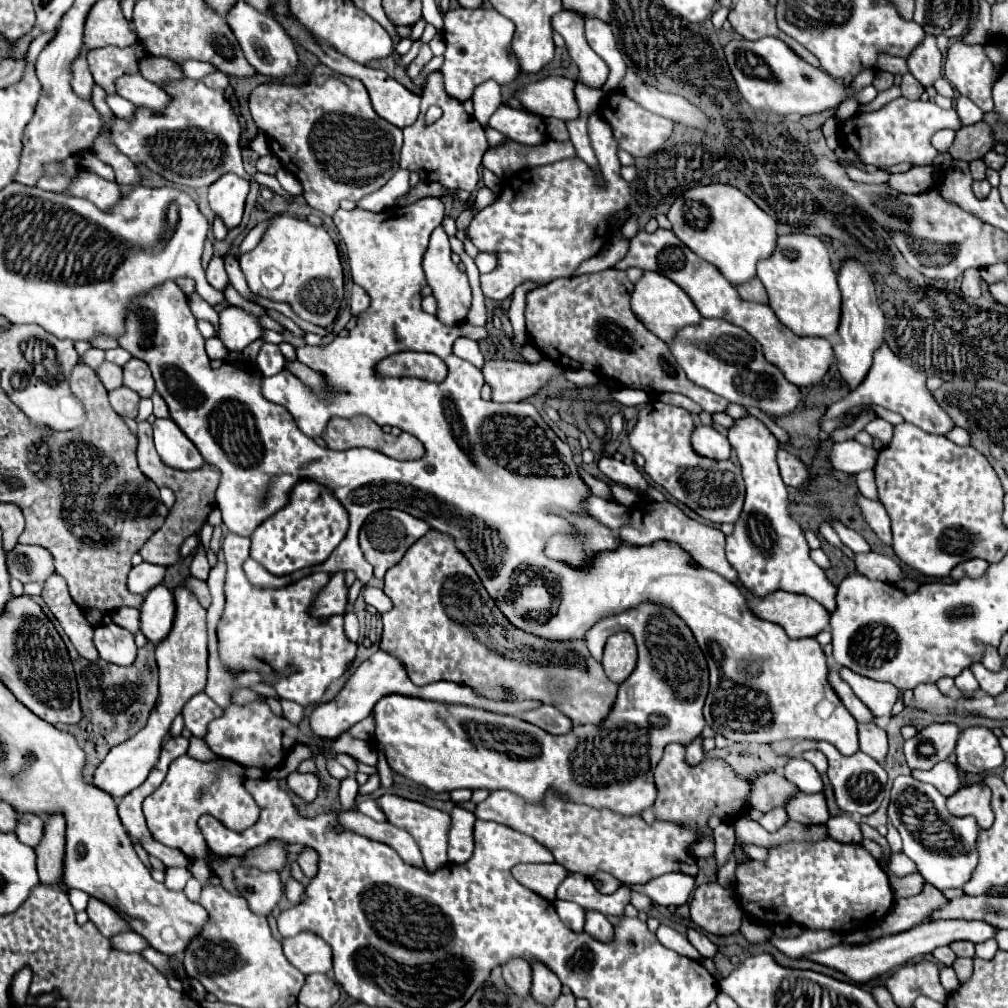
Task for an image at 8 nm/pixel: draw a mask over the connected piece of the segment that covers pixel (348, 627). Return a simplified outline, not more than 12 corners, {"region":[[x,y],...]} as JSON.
{"region":[[356,613],[344,615],[344,631],[350,641],[358,641],[360,623]]}

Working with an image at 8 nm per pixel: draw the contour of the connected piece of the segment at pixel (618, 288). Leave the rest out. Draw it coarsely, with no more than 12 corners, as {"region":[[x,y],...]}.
{"region":[[626,271],[526,293],[530,343],[562,371],[588,369],[704,411],[692,385],[630,309]]}

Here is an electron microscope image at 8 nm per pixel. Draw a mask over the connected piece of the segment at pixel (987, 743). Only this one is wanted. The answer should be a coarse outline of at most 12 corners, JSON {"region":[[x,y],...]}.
{"region":[[988,727],[960,733],[956,763],[982,773],[1004,763]]}

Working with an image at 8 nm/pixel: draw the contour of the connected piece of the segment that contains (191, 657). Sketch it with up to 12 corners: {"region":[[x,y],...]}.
{"region":[[174,589],[156,645],[158,703],[92,783],[124,797],[148,777],[184,703],[206,687],[206,609]]}

